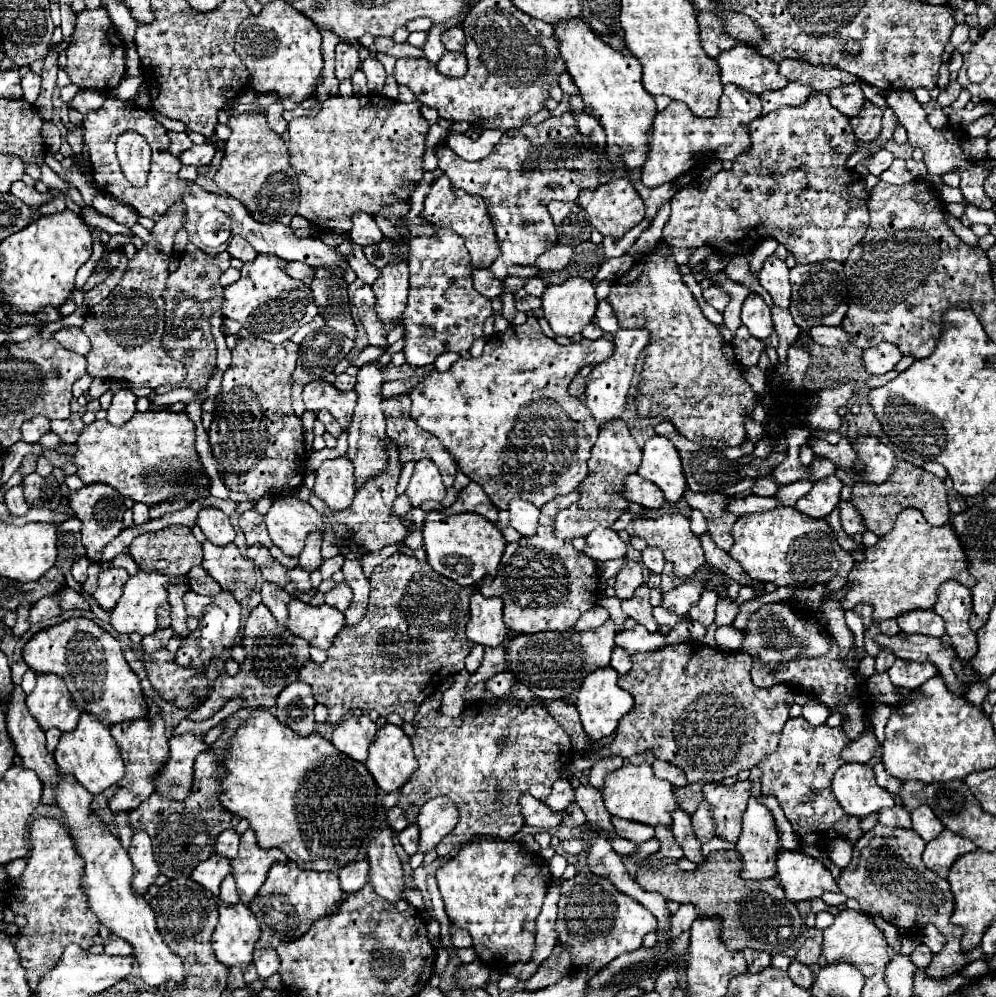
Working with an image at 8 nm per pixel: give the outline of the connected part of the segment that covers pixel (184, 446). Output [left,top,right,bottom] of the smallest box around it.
[74,411,208,505]

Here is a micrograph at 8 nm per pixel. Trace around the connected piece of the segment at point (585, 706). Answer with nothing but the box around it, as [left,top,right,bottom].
[578,667,634,741]

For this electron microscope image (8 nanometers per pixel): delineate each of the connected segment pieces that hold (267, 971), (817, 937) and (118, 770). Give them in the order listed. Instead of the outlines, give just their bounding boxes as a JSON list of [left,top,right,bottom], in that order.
[[254,949,280,979],[796,927,824,967],[54,713,124,795]]

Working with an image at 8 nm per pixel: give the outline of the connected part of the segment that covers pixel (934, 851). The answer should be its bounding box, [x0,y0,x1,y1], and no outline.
[922,829,976,877]

